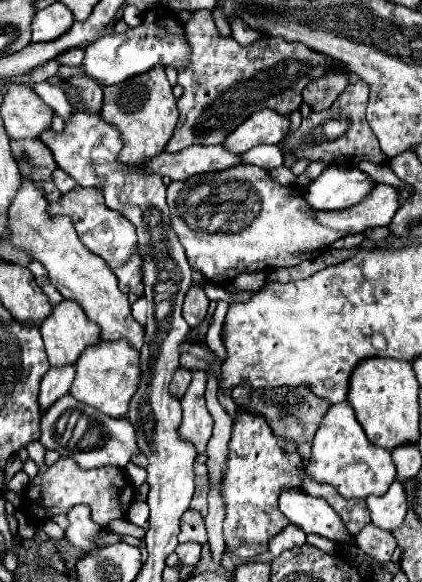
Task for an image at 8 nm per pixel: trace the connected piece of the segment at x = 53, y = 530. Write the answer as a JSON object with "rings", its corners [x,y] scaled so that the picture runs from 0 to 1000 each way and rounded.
{"rings":[[[102,895],[102,899],[97,899],[97,909],[102,909],[121,926],[149,926],[149,923],[154,923],[154,912],[149,912],[135,899],[126,899],[126,895]]]}

